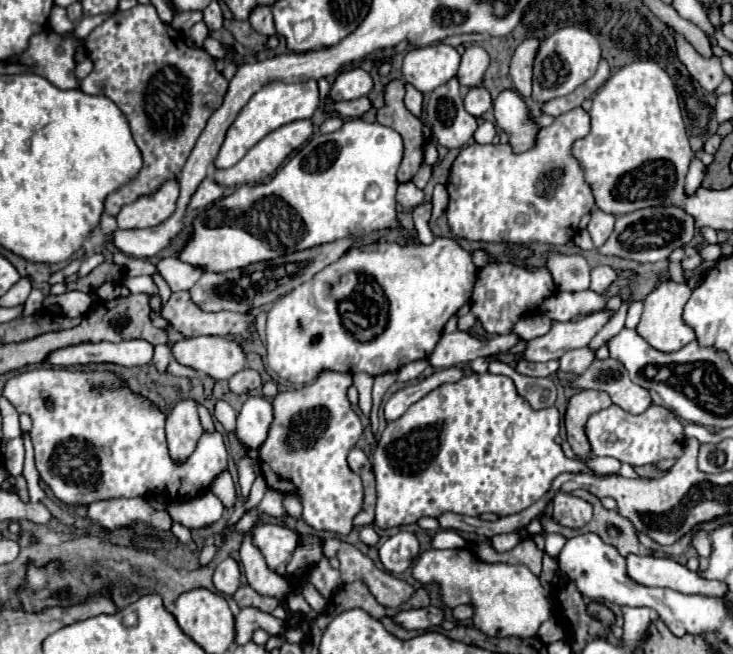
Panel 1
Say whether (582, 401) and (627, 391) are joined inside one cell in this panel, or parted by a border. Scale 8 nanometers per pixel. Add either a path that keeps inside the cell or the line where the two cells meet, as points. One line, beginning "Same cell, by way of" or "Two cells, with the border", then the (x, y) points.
Two cells, with the border (578, 391), (598, 390), (606, 392), (611, 397), (612, 404)

